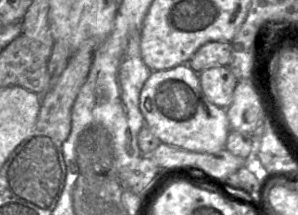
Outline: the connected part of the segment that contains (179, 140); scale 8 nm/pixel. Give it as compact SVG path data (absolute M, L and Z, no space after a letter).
M188 64L152 71L141 89L139 106L145 125L161 143L192 152L215 153L225 149L230 132L226 109L207 99L199 75Z

